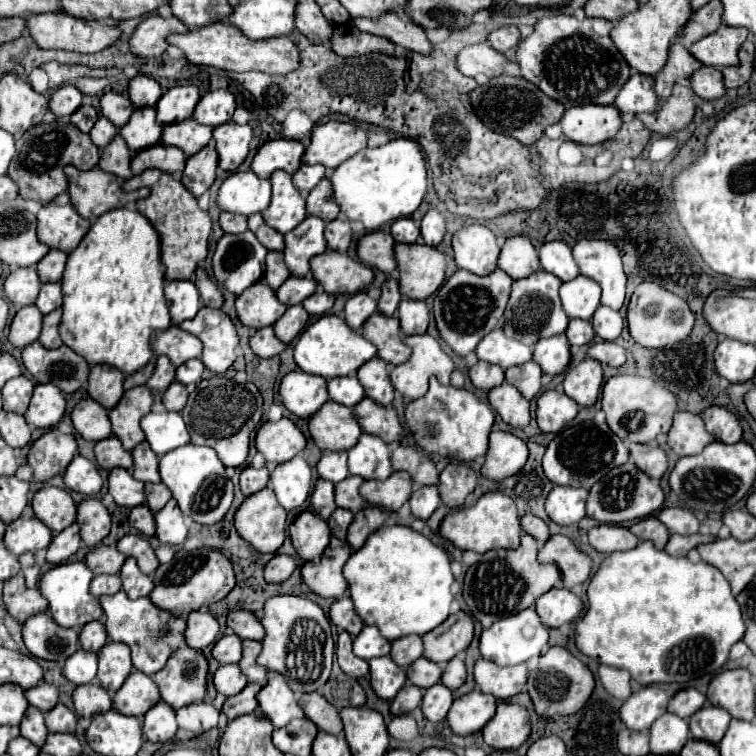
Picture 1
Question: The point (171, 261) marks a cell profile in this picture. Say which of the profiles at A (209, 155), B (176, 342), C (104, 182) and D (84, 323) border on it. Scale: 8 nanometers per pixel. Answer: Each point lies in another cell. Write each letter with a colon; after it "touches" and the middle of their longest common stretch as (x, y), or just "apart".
A: touches (187, 188)
B: apart
C: touches (123, 189)
D: touches (159, 240)

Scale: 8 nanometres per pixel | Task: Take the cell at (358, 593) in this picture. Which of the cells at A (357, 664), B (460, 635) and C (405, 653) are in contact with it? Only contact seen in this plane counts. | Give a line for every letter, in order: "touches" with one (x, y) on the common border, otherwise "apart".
A: apart
B: touches (435, 627)
C: touches (405, 636)

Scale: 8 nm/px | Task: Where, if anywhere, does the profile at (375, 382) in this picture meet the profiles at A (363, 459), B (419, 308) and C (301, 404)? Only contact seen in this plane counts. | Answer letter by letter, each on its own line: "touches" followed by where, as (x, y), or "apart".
A: apart
B: apart
C: apart

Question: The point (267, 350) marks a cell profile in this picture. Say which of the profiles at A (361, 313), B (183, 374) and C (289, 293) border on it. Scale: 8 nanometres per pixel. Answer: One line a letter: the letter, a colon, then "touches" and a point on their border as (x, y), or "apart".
A: apart
B: apart
C: apart

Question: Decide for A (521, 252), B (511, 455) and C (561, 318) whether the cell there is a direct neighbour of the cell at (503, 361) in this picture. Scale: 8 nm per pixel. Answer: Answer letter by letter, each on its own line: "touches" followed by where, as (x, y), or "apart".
A: apart
B: apart
C: touches (515, 338)

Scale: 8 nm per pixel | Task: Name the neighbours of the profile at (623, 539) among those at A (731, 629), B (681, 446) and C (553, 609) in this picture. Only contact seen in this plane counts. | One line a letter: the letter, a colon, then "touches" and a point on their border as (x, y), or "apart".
A: touches (624, 550)
B: apart
C: apart

